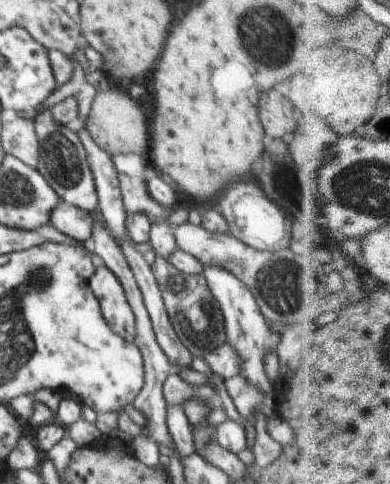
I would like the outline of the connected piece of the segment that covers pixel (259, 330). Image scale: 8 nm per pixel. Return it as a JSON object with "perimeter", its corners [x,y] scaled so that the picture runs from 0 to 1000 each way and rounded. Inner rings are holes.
{"perimeter":[[[521,548],[515,566],[523,568],[533,597],[574,651],[582,707],[605,723],[621,748],[615,771],[638,787],[638,793],[687,816],[700,808],[700,800],[679,773],[674,742],[687,725],[705,723],[721,694],[697,682],[695,671],[669,649],[646,603],[610,574],[556,548]]]}

